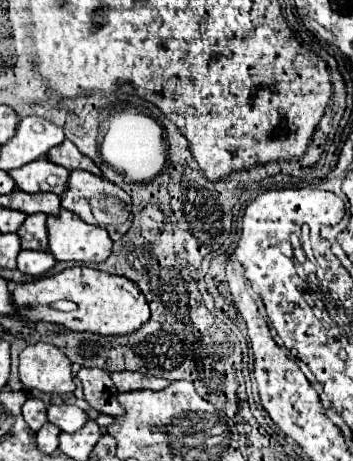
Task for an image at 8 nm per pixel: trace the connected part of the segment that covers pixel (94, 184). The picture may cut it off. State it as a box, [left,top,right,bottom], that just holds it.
[61,171,131,225]

